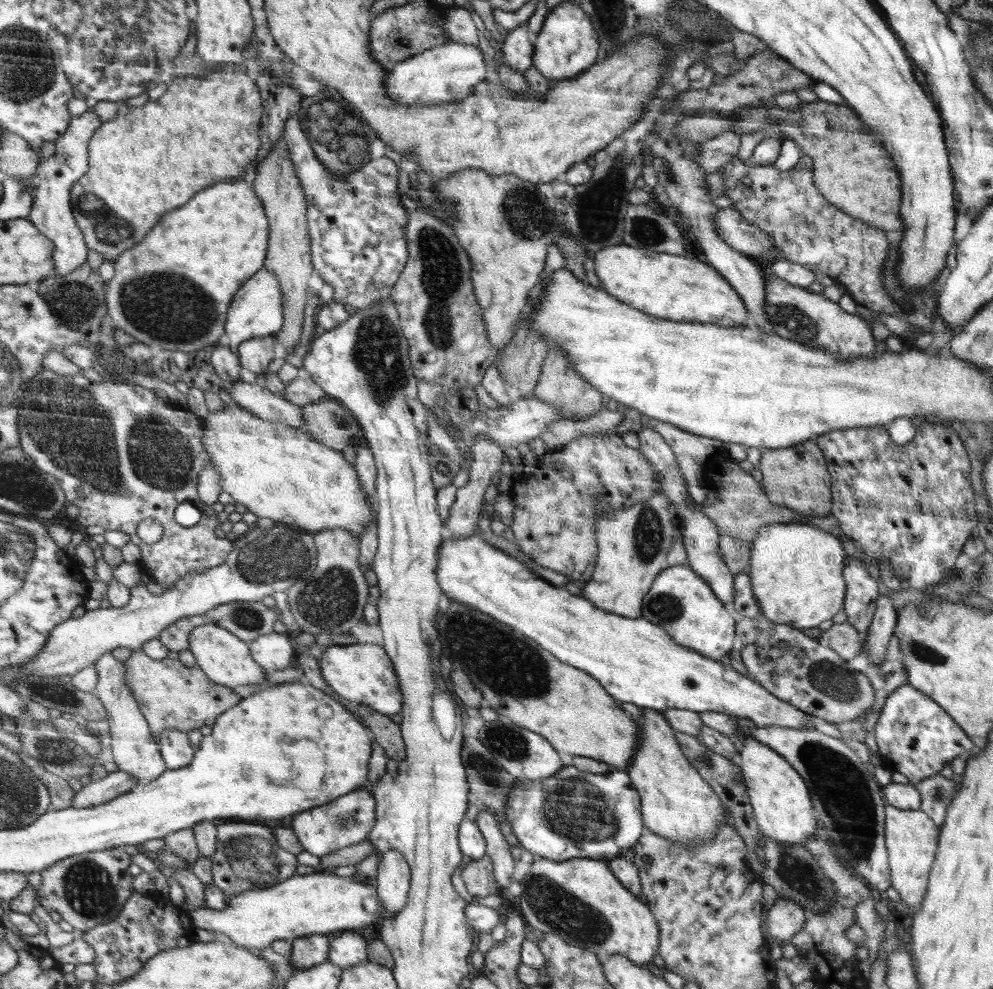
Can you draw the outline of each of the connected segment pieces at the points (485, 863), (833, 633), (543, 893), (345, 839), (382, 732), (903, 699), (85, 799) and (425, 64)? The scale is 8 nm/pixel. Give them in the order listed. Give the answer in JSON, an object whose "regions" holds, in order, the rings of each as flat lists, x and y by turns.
{"regions":[[[486,854,478,860,473,860,462,870,462,880,466,890,472,896,484,897,498,894,500,887,493,876,493,863]],[[848,621,833,624,822,634,823,643,837,652,844,660,850,660,861,653,863,636,858,629]],[[540,857,519,883,524,888,524,893,518,898,518,910,529,930,536,929,545,934,556,935,568,941,568,944,598,954,600,961,605,961,610,955,621,954,645,967,660,949,660,926,648,910,649,905,642,904,632,896,632,892,610,872,606,861,582,858,558,862]],[[369,788,356,789,356,792,342,796,320,808,312,808,308,812,294,816,292,830,298,837,305,851,322,858,340,848,351,847,352,844,363,843,376,824,376,804]],[[360,703,358,707,359,716,364,719,365,726,376,736,376,740,387,758,396,760,399,763,405,759,405,742,401,737,401,725,394,723,388,715,379,713,371,706]],[[910,685,891,692,875,725,878,752,892,772,909,778,909,784,939,773,953,758,964,755,975,746,968,733,935,700]],[[126,771,109,773,107,777,98,782,87,781,85,787,76,794,72,808,94,808,102,806,129,794,140,782,135,774]],[[448,41,396,63,387,72,385,94,398,104,418,103,431,107,440,103,454,103,472,95,474,86,484,80,485,74,486,64,478,46]]]}

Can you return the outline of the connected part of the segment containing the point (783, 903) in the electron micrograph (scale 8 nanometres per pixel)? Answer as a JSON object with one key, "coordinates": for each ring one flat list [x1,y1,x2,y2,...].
{"coordinates":[[778,896,766,916,770,941,780,945,790,942,806,919,805,910,797,902]]}

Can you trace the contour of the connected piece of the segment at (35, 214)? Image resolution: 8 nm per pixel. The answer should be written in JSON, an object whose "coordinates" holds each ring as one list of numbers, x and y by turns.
{"coordinates":[[88,109,86,113,76,117,68,132,55,141,56,154,41,159,37,172,40,184,37,184,35,205,30,220,56,243,54,272,56,275,67,277,88,262,89,244,83,228,75,217,72,193,76,183,91,170,91,140,103,124,104,122,96,116,93,109]]}

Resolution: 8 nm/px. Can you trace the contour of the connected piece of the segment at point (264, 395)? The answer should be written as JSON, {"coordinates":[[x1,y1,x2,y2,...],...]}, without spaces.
{"coordinates":[[249,381,232,383,229,394,238,407,255,413,267,421,276,421,291,427,303,428,302,409,287,402,280,395]]}

